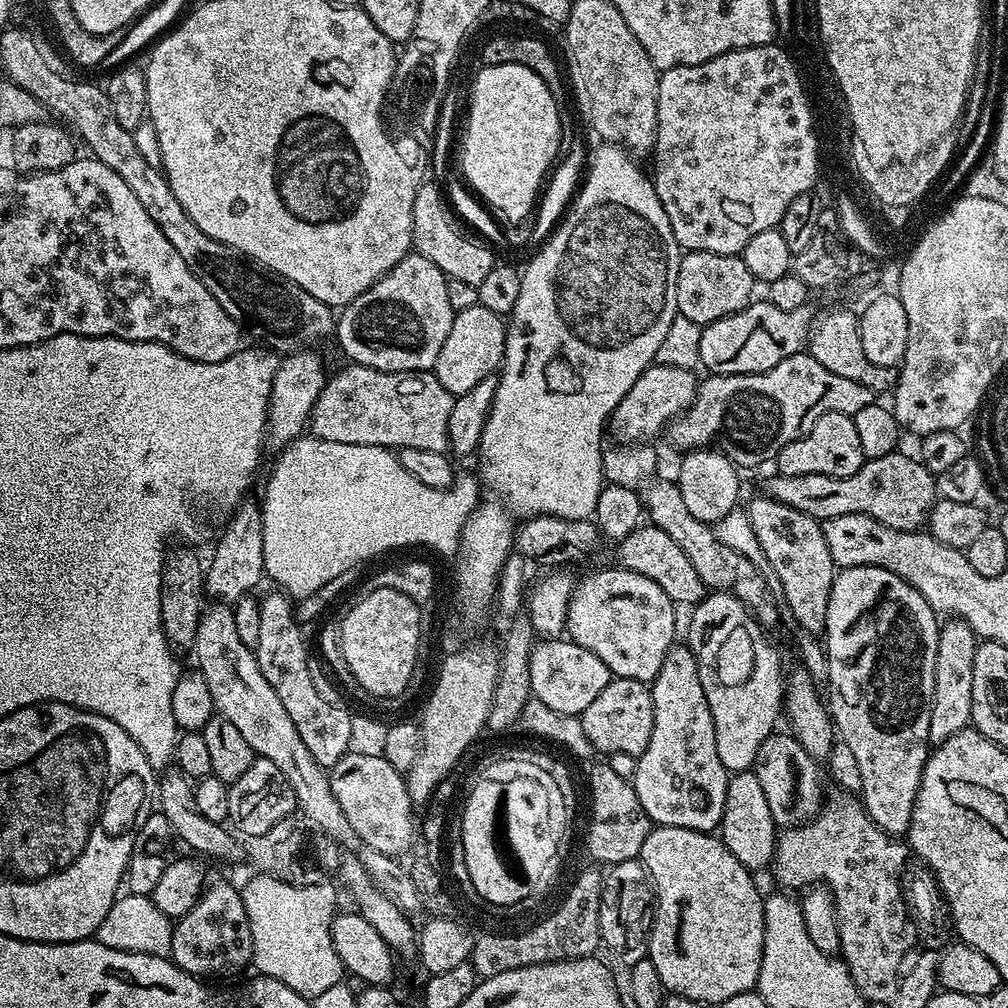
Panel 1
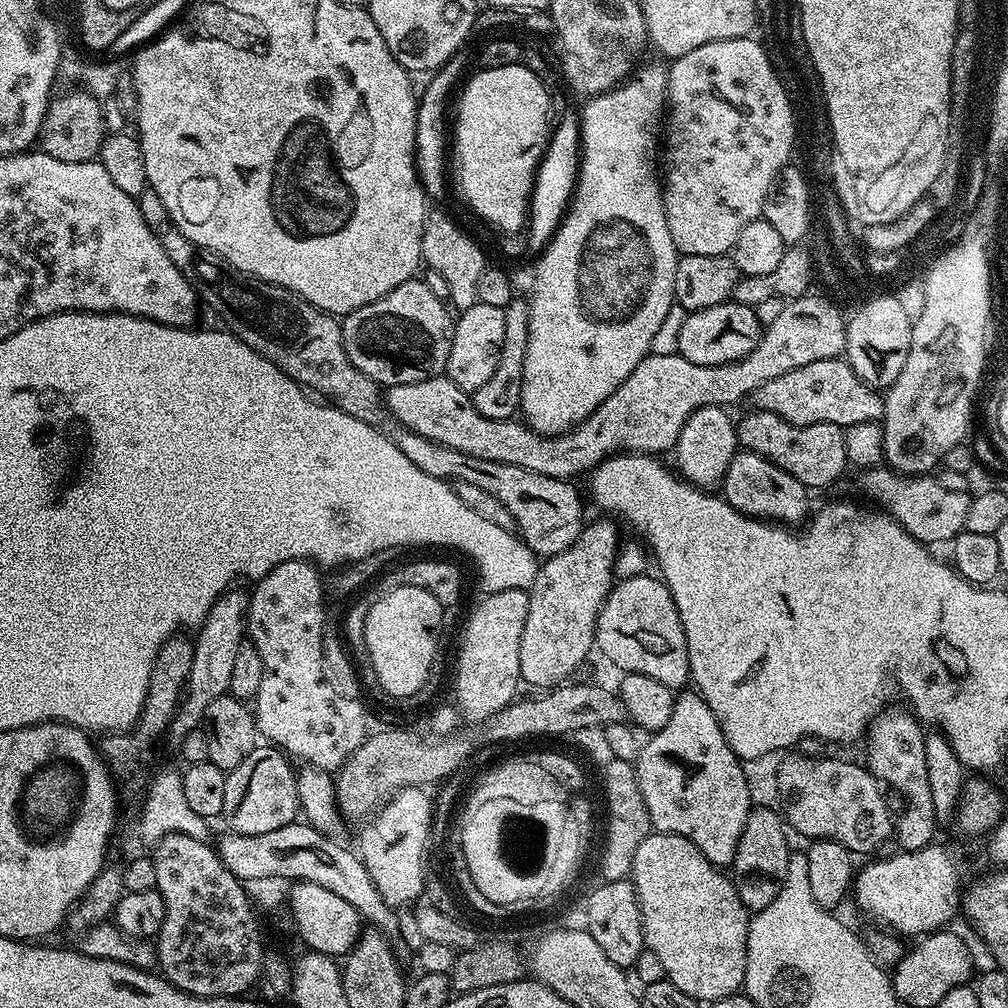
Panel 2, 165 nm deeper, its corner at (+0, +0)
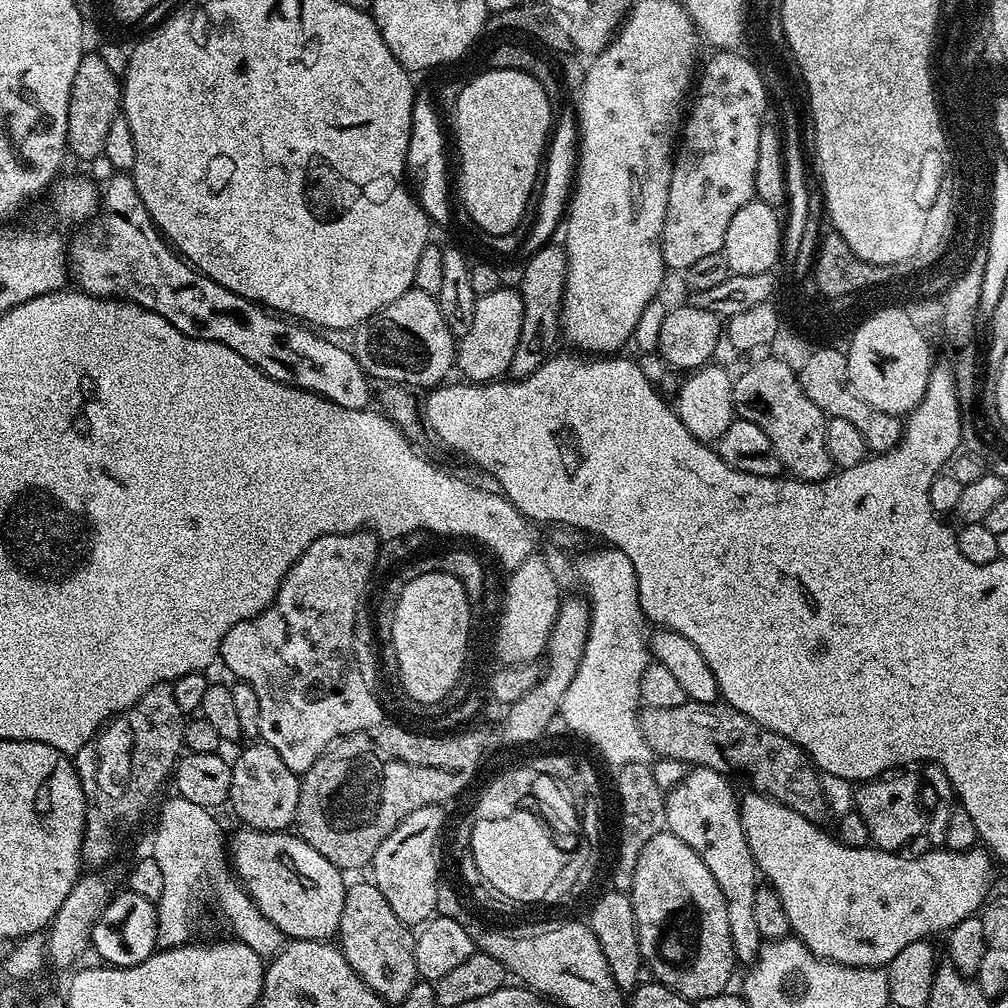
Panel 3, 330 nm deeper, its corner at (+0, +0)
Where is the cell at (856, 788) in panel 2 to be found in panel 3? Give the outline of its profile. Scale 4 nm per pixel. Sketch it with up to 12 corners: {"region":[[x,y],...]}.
{"region":[[919,775],[859,785],[854,811],[869,841],[899,853],[925,835]]}

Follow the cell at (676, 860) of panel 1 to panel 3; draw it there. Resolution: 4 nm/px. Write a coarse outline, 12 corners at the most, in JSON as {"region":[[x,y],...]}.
{"region":[[662,831],[630,895],[653,977],[693,1002],[738,961],[706,862]]}

